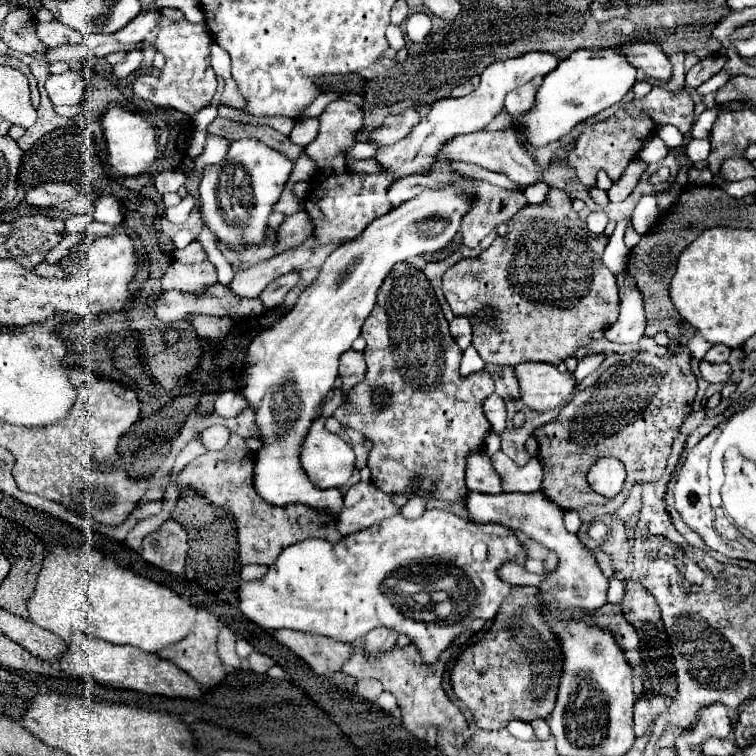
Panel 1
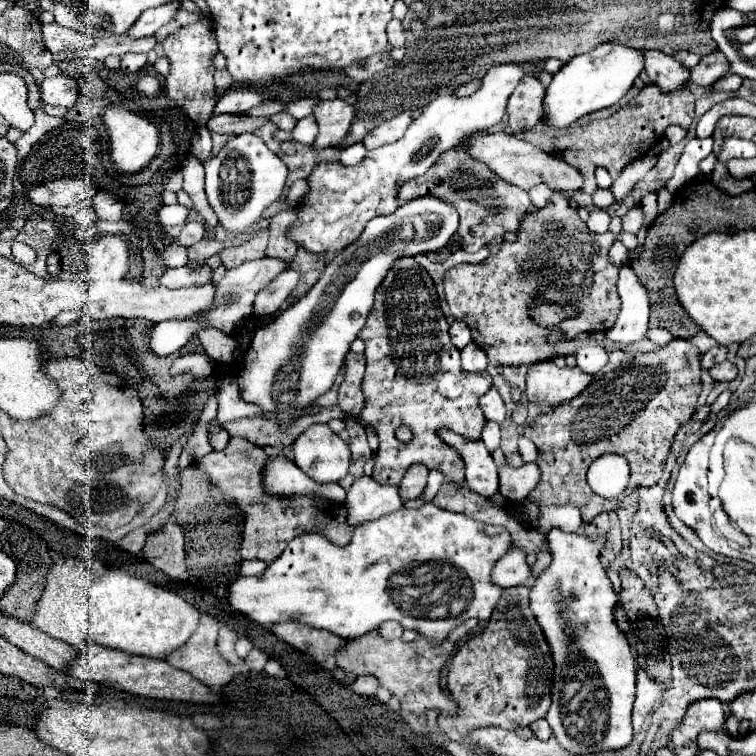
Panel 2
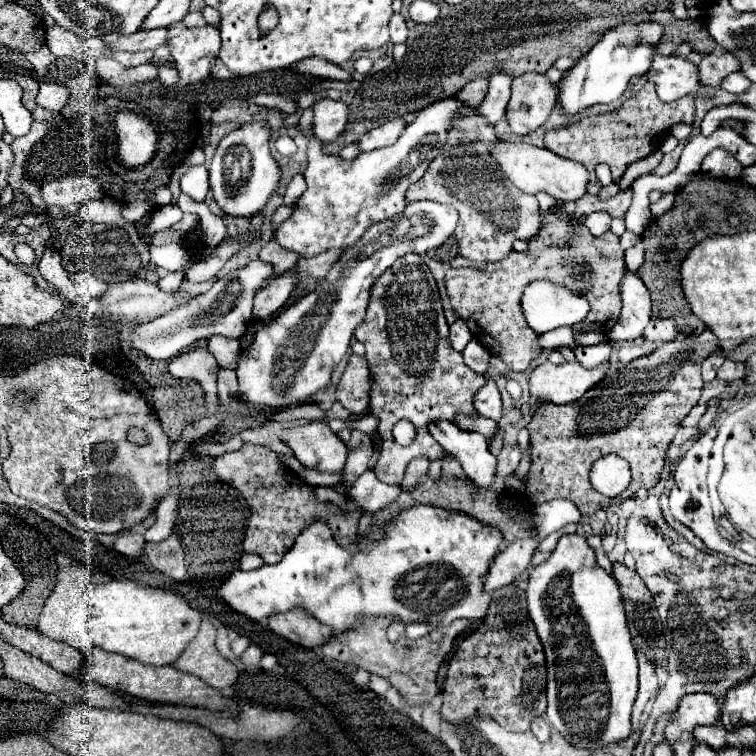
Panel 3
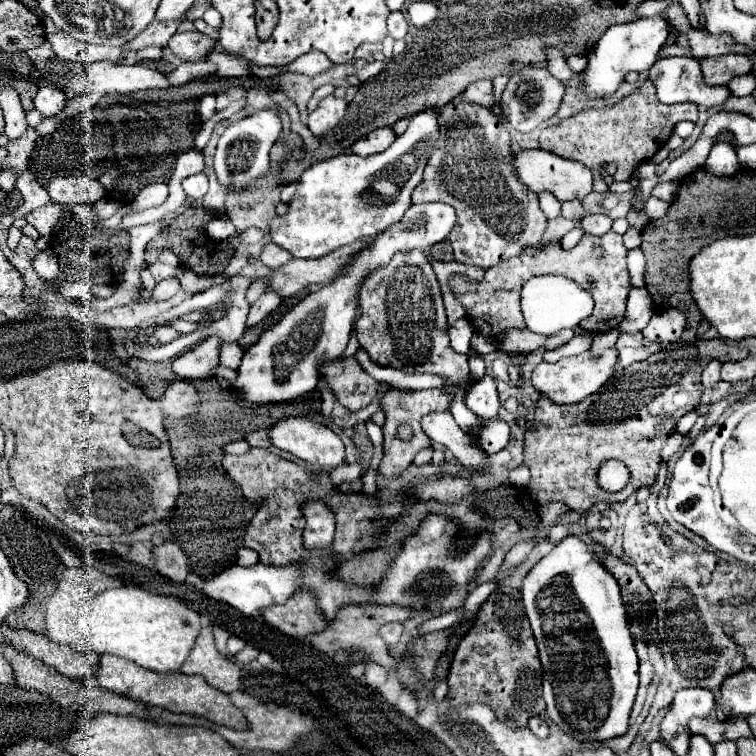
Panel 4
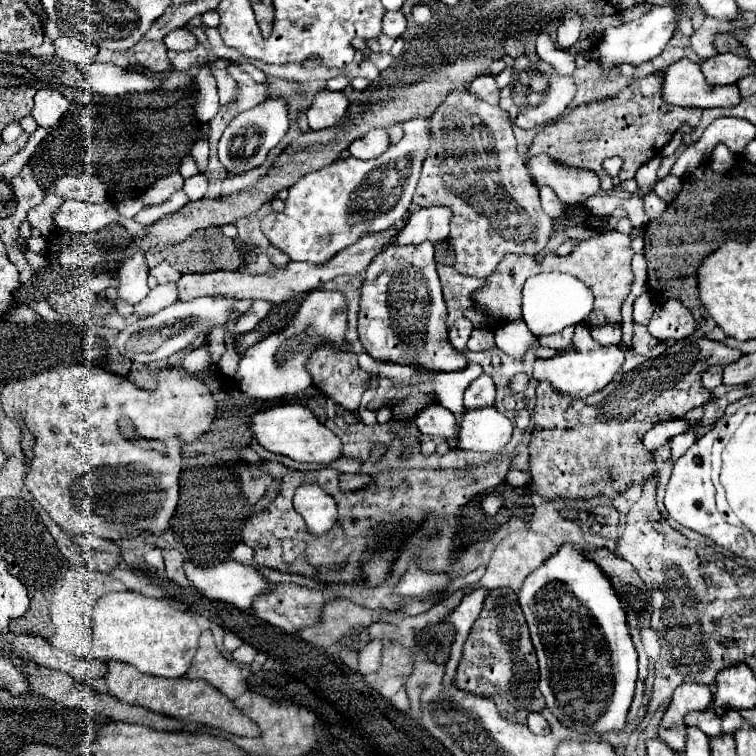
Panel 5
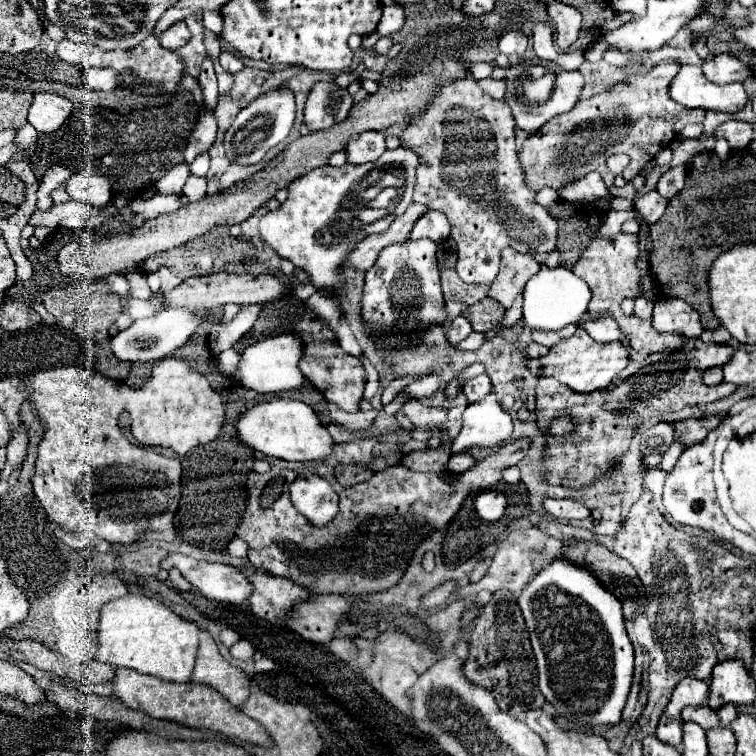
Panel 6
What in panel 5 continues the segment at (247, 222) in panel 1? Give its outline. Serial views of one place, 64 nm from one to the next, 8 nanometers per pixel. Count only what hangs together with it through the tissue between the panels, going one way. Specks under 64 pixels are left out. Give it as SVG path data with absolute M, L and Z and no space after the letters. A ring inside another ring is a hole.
M272 98L256 104L254 108L248 108L240 112L224 130L220 138L220 162L228 172L248 172L252 168L258 168L268 152L284 138L284 134L290 128L290 118L288 118L288 102L282 98Z

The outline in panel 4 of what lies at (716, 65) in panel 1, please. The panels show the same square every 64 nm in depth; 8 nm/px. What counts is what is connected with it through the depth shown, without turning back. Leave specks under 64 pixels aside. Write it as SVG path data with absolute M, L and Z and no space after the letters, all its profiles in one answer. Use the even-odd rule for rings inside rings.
M724 54L716 58L704 58L700 60L700 66L702 66L706 84L722 86L722 84L728 84L736 76L750 74L754 62L752 58L742 56L742 54Z

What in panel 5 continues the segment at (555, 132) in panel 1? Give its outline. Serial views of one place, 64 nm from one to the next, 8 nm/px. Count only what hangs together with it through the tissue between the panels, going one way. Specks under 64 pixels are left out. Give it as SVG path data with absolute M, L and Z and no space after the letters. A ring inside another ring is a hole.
M652 4L648 14L640 16L638 20L604 30L600 44L598 44L602 68L604 70L618 68L622 62L628 62L632 66L640 66L644 62L650 62L654 56L658 56L664 50L664 46L668 44L668 40L672 38L674 30L676 30L678 22L680 22L680 4L676 4L676 6L674 4L664 4L664 6Z

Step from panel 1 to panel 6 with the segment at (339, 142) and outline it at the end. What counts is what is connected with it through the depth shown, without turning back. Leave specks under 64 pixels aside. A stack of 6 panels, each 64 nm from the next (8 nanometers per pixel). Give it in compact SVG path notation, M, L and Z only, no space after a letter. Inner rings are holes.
M328 80L316 82L306 100L304 124L310 132L328 130L348 116L352 104L354 100L346 88Z

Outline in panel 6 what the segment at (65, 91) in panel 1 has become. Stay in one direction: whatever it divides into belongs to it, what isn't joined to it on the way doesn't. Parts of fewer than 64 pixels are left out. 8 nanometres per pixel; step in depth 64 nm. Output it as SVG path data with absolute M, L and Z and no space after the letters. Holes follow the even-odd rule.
M40 92L34 94L34 102L28 112L28 122L38 134L56 132L72 114L72 102L64 96Z

